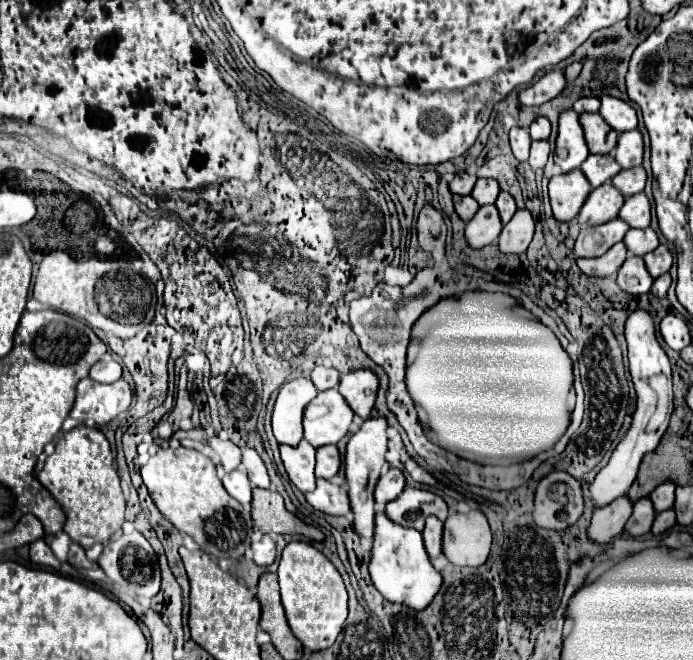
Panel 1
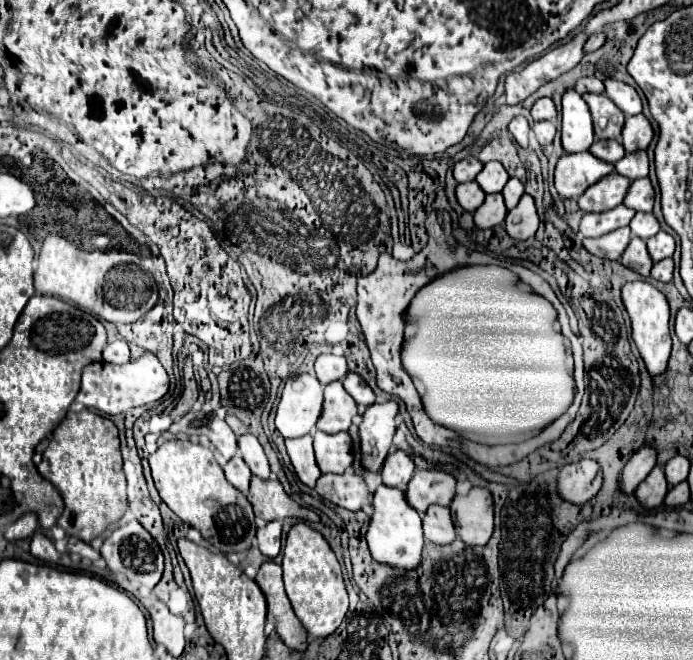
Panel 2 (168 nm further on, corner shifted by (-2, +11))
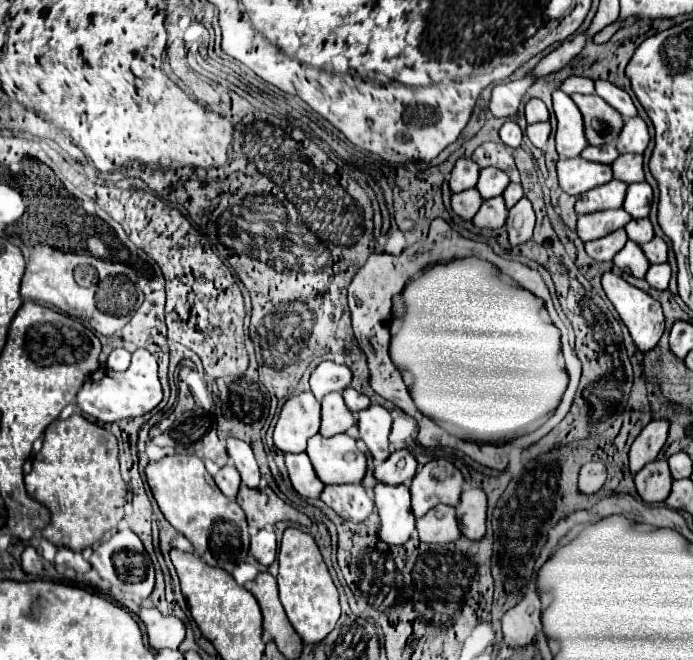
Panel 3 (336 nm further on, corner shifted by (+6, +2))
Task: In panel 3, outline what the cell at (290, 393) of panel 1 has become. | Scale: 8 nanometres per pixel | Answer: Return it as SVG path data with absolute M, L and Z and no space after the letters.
M311 392L291 396L279 414L273 430L275 448L281 452L305 452L307 438L319 432L321 404Z

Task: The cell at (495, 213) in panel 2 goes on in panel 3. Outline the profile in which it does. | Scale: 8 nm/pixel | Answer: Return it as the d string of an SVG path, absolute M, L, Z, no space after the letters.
M503 196L489 198L481 204L479 212L473 218L473 224L477 228L501 228L507 218L507 208L503 202Z

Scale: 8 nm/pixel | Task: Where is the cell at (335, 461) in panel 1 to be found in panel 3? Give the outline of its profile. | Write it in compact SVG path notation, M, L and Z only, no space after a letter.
M315 434L307 442L307 456L323 484L359 484L365 476L365 454L347 434L337 434L331 438L323 438L321 434Z

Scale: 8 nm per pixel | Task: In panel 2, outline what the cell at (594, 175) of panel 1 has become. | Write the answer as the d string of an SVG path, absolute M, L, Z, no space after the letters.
M595 141L589 149L597 159L601 161L607 161L607 163L617 163L619 159L623 159L625 155L625 149L619 141Z

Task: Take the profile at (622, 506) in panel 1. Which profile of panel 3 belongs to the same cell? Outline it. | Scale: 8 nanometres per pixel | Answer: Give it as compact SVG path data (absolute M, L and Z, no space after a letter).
M651 420L643 432L637 436L637 440L631 446L629 452L629 470L635 476L645 464L657 458L659 450L663 448L663 442L667 440L667 422L663 420Z

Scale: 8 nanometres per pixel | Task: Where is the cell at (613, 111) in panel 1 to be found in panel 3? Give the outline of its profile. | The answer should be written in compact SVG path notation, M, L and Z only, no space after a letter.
M597 80L597 82L595 82L595 92L597 92L597 96L601 96L609 106L613 106L625 120L637 116L637 108L635 108L631 96L629 96L625 90L621 90L619 86L615 86L615 84L607 82L607 80Z

